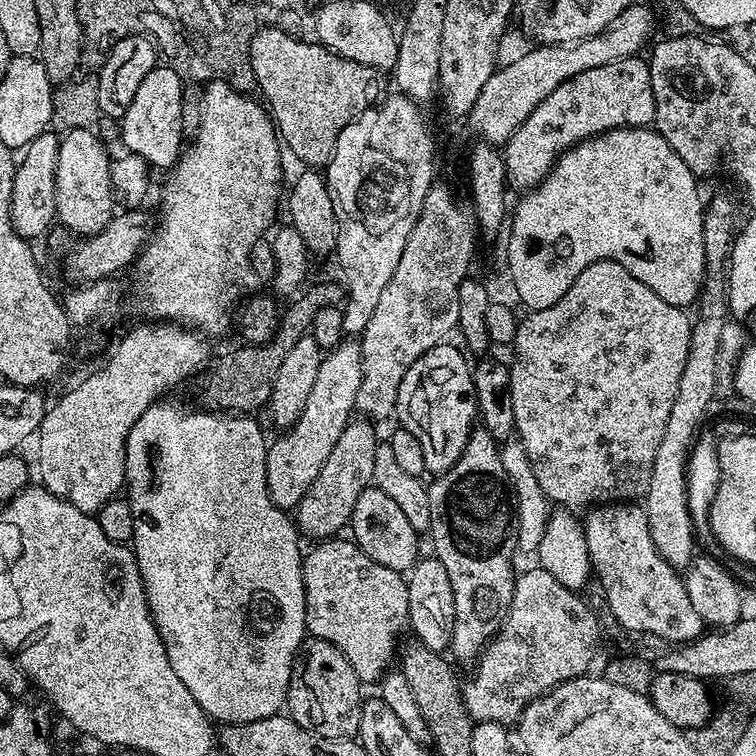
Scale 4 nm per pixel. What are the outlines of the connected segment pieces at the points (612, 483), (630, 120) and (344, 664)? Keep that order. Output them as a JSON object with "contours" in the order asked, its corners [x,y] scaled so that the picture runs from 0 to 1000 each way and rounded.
{"contours":[[[[792,344],[765,368],[733,399],[733,405],[722,405],[710,413],[700,411],[698,419],[689,422],[683,431],[683,447],[675,456],[677,479],[675,478],[673,505],[671,509],[671,528],[677,533],[677,548],[681,556],[681,575],[689,590],[696,595],[701,616],[706,622],[706,632],[712,632],[712,643],[725,655],[731,668],[745,669],[751,675],[763,675],[779,669],[803,669],[811,664],[841,664],[852,656],[860,643],[861,618],[865,616],[866,601],[870,599],[872,585],[876,583],[877,570],[881,569],[886,540],[892,536],[892,526],[897,519],[897,505],[909,476],[909,460],[913,455],[914,434],[917,425],[905,407],[893,407],[870,394],[860,378],[844,373],[833,357],[817,352],[811,344]]],[[[845,73],[829,74],[802,87],[786,87],[786,93],[770,93],[770,98],[759,98],[759,103],[743,108],[743,114],[722,124],[722,130],[706,140],[702,151],[664,193],[671,242],[687,251],[702,251],[720,237],[737,209],[769,185],[807,169],[861,165],[866,156],[861,95],[858,81],[847,78]]],[[[405,844],[397,852],[381,903],[380,946],[399,966],[438,979],[464,979],[476,971],[478,896],[468,892],[460,872],[430,847]]]]}

